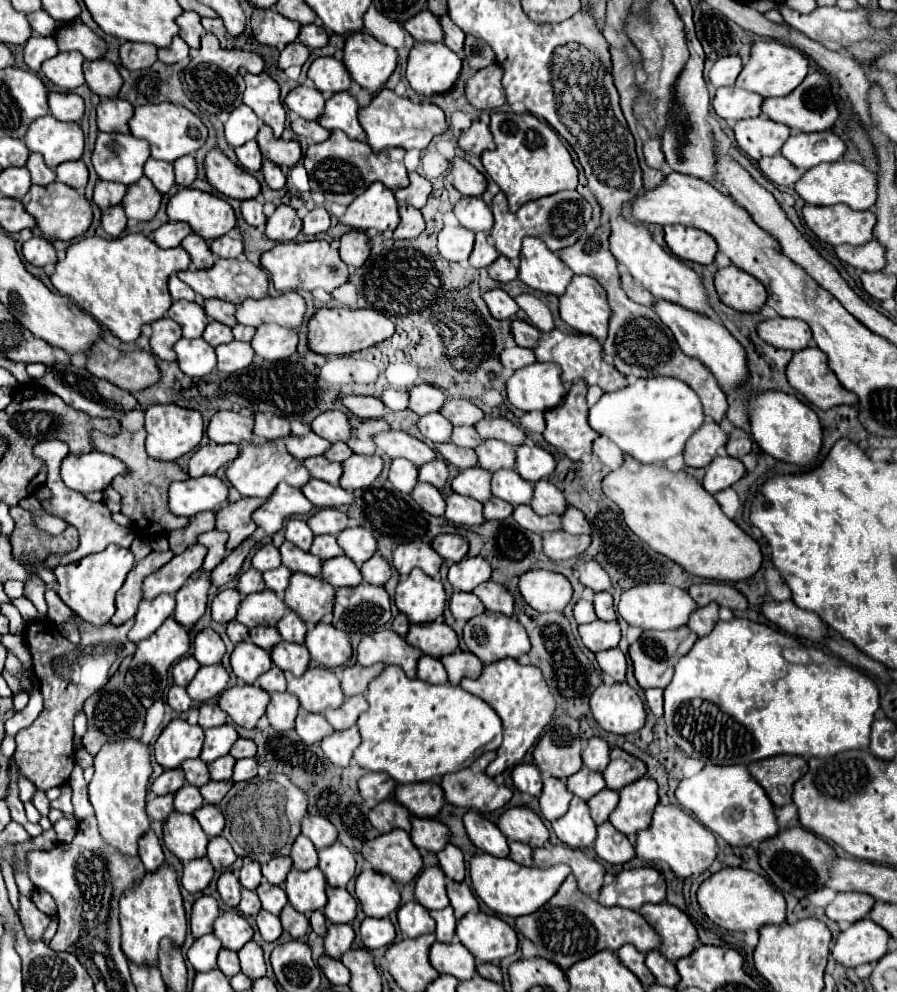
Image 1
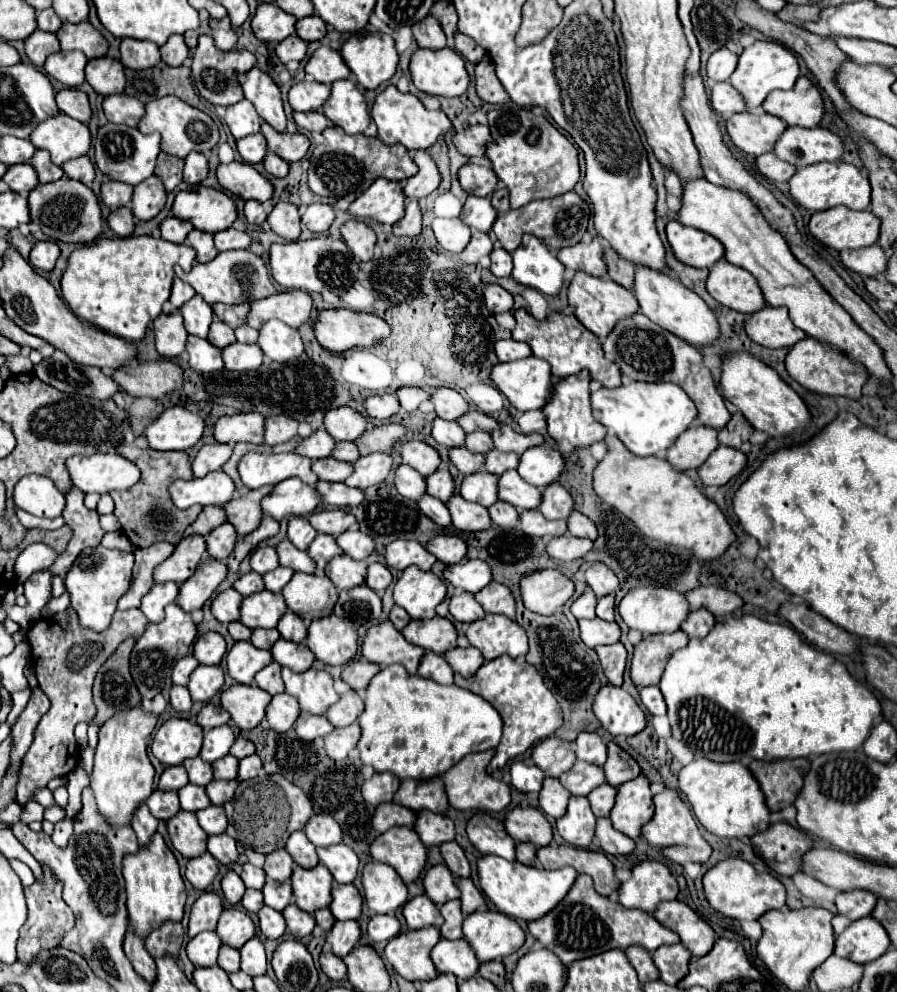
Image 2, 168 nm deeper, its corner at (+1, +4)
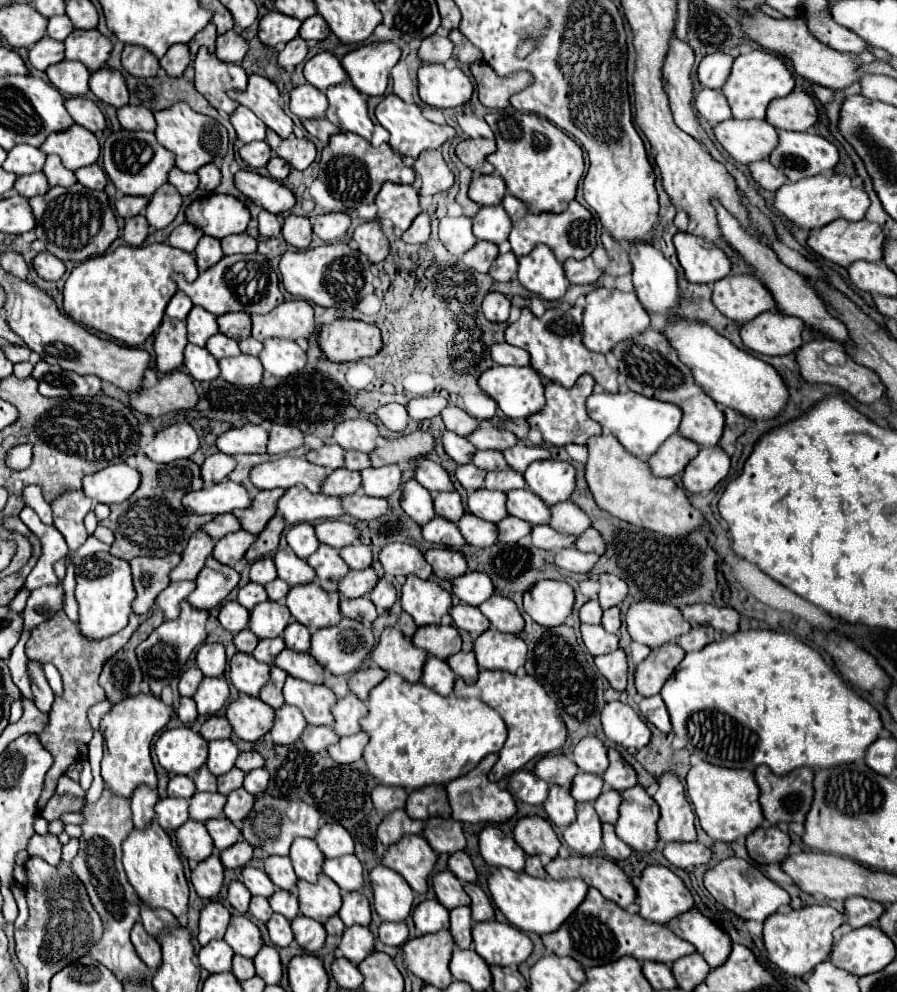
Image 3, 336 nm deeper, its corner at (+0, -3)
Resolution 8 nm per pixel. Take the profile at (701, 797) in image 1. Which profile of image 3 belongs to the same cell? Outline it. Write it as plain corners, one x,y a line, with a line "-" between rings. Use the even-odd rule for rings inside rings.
700,761
698,765
690,767
686,775
686,793
694,805
700,827
716,841
732,843
740,835
748,837
764,823
764,815
758,803
760,789
754,781
754,773
748,769
726,769

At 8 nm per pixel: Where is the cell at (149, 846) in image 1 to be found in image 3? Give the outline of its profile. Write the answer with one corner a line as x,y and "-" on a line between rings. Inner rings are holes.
138,787
132,795
130,807
132,807
132,821
134,827
138,831
144,831
144,827
148,827
148,823
152,823
154,819
154,803
158,801
158,793
156,789
148,789
148,787

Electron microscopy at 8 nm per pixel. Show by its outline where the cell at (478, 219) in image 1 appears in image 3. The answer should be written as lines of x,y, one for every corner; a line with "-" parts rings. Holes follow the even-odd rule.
502,205
480,207
478,213
472,217
472,221
474,221
474,225
472,225
474,237
490,241
490,243
506,241
510,229
512,229
512,221
506,215

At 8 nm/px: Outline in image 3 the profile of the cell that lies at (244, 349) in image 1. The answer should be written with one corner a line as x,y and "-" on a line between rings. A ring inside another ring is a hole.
240,353
236,357
220,359
218,363
220,363
222,377
228,383
234,383
238,387
252,387
252,385
258,385
262,381
264,367
260,365
260,359
258,357

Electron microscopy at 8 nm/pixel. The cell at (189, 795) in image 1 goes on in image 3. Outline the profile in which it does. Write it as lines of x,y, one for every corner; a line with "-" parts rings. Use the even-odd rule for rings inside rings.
196,791
190,797
190,819
194,821
208,821
214,817
222,817
222,807
226,803
226,797
222,793
200,793

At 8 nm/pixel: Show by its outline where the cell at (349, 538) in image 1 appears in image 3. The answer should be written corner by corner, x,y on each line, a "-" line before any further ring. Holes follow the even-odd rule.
352,543
340,549
340,557
350,569
366,569
372,563
372,549
362,543

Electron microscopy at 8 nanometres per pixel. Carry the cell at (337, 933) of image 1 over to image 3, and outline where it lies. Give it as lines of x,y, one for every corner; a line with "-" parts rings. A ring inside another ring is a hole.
348,927
344,929
342,941
338,945
342,957
346,957
350,963
358,965
364,957
368,957
374,951
374,935
368,931
368,927

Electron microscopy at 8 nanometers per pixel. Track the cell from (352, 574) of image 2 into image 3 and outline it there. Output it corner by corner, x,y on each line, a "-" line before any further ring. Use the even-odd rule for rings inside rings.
372,567
362,569
362,571
348,571
340,579
338,591
344,597
364,597
364,595
368,595
374,589
376,583
378,583
378,577
376,577

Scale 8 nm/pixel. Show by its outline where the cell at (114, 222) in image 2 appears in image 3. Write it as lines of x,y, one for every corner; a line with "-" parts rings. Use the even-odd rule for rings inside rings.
142,213
126,221
124,231
122,231
122,239
124,239
128,245
140,247
140,245
144,243
146,235
148,235
148,223
146,223
146,217
144,217

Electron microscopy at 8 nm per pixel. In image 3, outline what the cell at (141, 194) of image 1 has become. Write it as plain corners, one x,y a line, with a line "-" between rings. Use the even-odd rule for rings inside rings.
164,183
160,189
156,189
154,197
146,207
148,225
152,225
154,229
164,229
174,221
174,217
180,211
180,205
182,205
182,197
176,191
176,187
170,183

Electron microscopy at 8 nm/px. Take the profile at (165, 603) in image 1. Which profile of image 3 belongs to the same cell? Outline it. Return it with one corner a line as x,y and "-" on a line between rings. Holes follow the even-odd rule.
178,581
178,583
170,583
168,589
164,589
160,593
160,597
156,597
156,607
164,613
166,621
172,621
178,617
180,613
180,603
194,591
194,581

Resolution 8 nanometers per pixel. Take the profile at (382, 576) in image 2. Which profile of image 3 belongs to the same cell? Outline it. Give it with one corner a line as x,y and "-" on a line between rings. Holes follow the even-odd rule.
380,579
370,593
370,599
378,609
390,609
396,601
396,589
386,579

